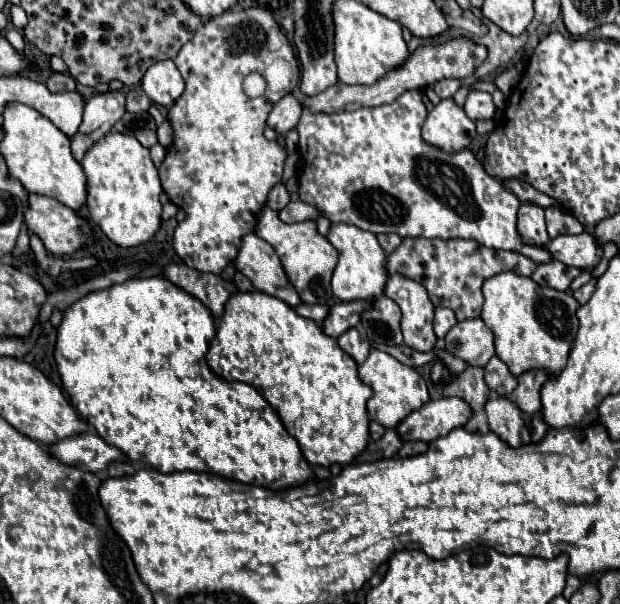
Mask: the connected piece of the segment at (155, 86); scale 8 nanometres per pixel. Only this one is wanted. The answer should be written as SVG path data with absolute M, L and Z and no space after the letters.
M166 59L150 65L142 77L142 91L152 99L152 103L170 107L184 91L184 79L174 61Z

